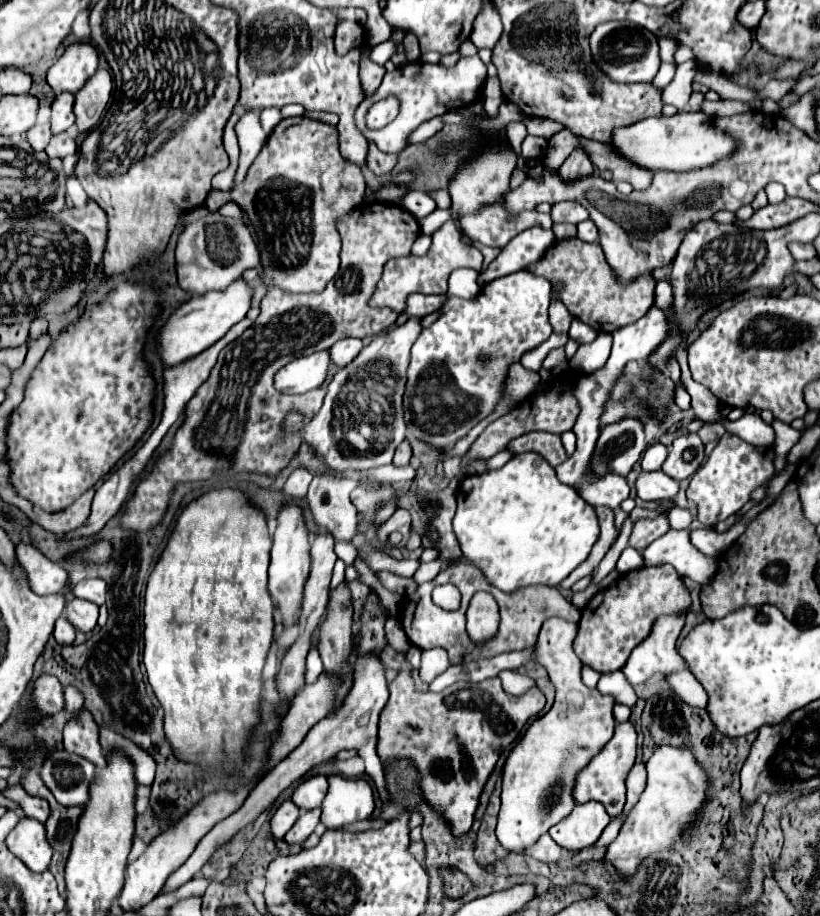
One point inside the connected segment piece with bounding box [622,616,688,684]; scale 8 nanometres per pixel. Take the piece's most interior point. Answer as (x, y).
(658, 655)

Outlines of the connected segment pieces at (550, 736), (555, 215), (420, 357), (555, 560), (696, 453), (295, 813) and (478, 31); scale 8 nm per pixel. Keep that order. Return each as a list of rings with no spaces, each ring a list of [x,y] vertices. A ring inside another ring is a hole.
[[[550,618],[544,622],[538,642],[534,644],[534,662],[546,668],[550,682],[556,688],[556,702],[544,716],[530,724],[522,740],[512,748],[504,766],[496,838],[502,848],[512,854],[526,852],[542,834],[572,812],[574,802],[570,802],[570,786],[574,774],[614,736],[614,696],[590,690],[582,682],[582,662],[564,662],[568,658],[578,658],[572,650],[576,630],[578,624],[564,618]]]
[[[566,200],[566,202],[558,202],[552,206],[552,220],[554,222],[570,222],[570,224],[580,224],[584,220],[588,220],[588,212],[584,210],[582,204],[574,202],[574,200]]]
[[[522,270],[488,282],[472,300],[446,296],[438,320],[430,328],[424,328],[420,332],[410,354],[412,358],[406,372],[406,392],[402,408],[404,422],[408,424],[408,432],[412,436],[432,446],[448,448],[496,410],[498,402],[504,396],[504,382],[508,378],[510,366],[520,362],[520,358],[528,350],[538,348],[552,334],[552,326],[548,322],[550,290],[552,286],[546,278]]]
[[[536,452],[514,456],[500,470],[466,476],[456,492],[458,510],[454,516],[454,534],[460,542],[462,554],[484,574],[494,588],[512,594],[524,586],[558,586],[576,566],[580,566],[594,542],[598,540],[598,518],[590,504],[586,504],[570,486],[556,478],[554,468]]]
[[[686,434],[674,440],[670,454],[662,466],[662,470],[674,478],[674,480],[684,480],[690,478],[700,464],[704,462],[704,444],[698,434]]]
[[[292,800],[282,802],[282,806],[276,810],[276,814],[270,820],[274,838],[284,838],[284,834],[294,826],[298,816],[300,816],[300,810],[298,810],[298,806]]]
[[[486,4],[486,8],[474,20],[474,30],[470,34],[470,40],[478,50],[482,48],[492,50],[500,40],[500,34],[502,34],[502,22],[498,18],[498,12],[494,10],[492,4]]]

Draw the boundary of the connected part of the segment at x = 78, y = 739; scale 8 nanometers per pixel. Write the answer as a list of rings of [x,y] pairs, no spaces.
[[[84,710],[80,716],[72,718],[66,724],[64,744],[66,752],[74,752],[82,758],[88,758],[88,762],[92,762],[96,768],[106,766],[106,754],[100,746],[100,730],[88,710]]]

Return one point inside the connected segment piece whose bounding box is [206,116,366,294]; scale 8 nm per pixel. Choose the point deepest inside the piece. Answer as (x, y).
(297, 189)

